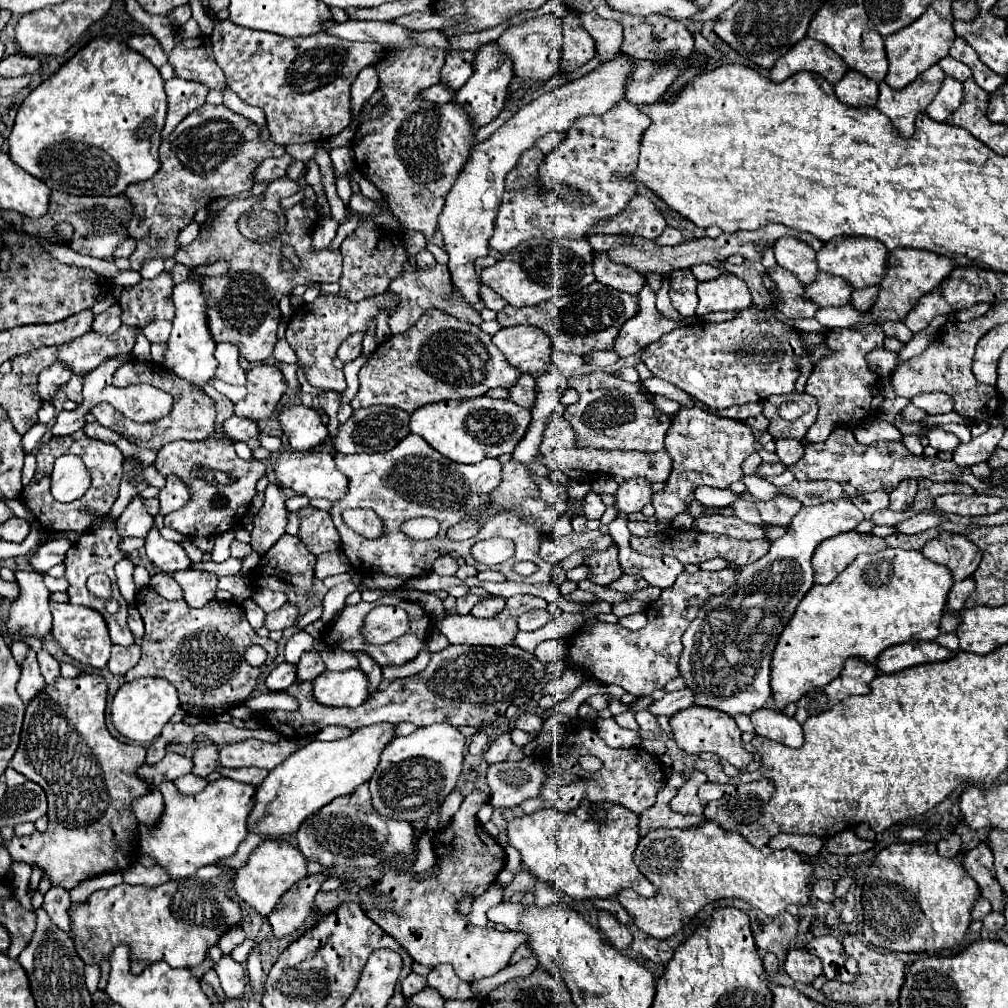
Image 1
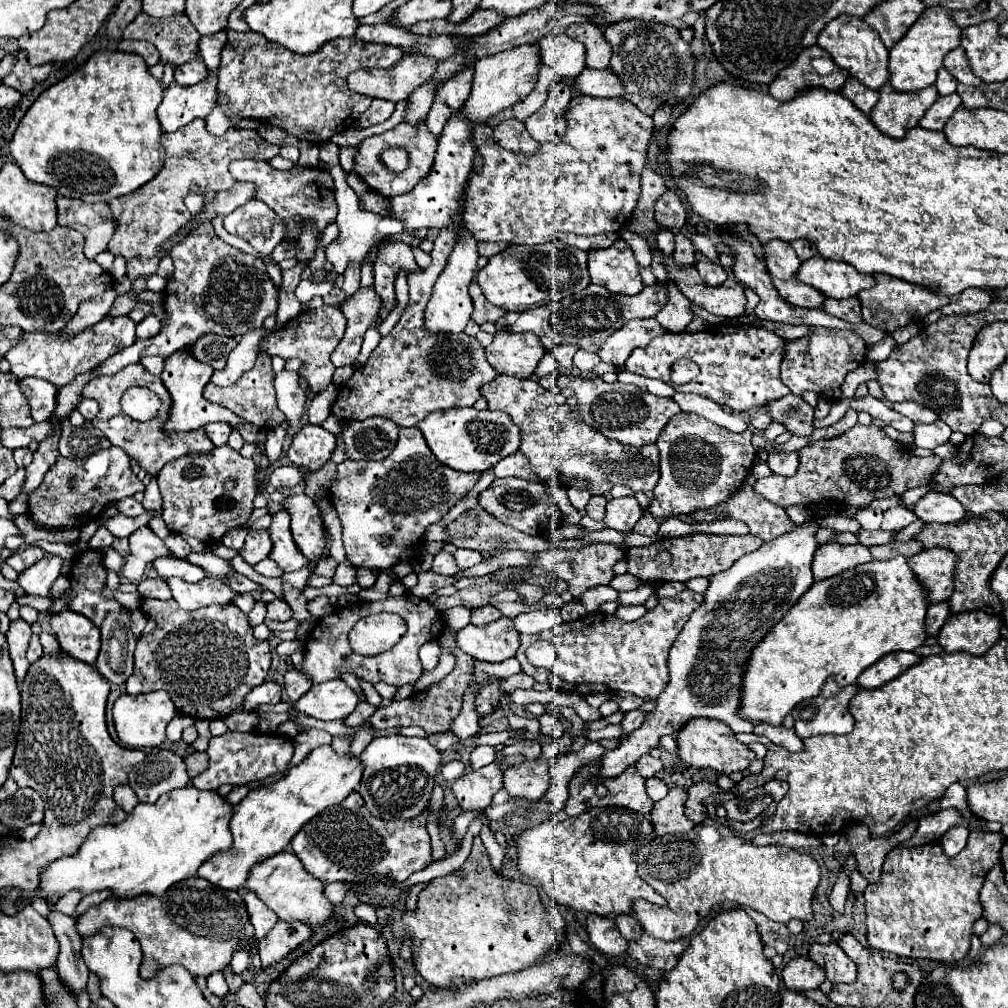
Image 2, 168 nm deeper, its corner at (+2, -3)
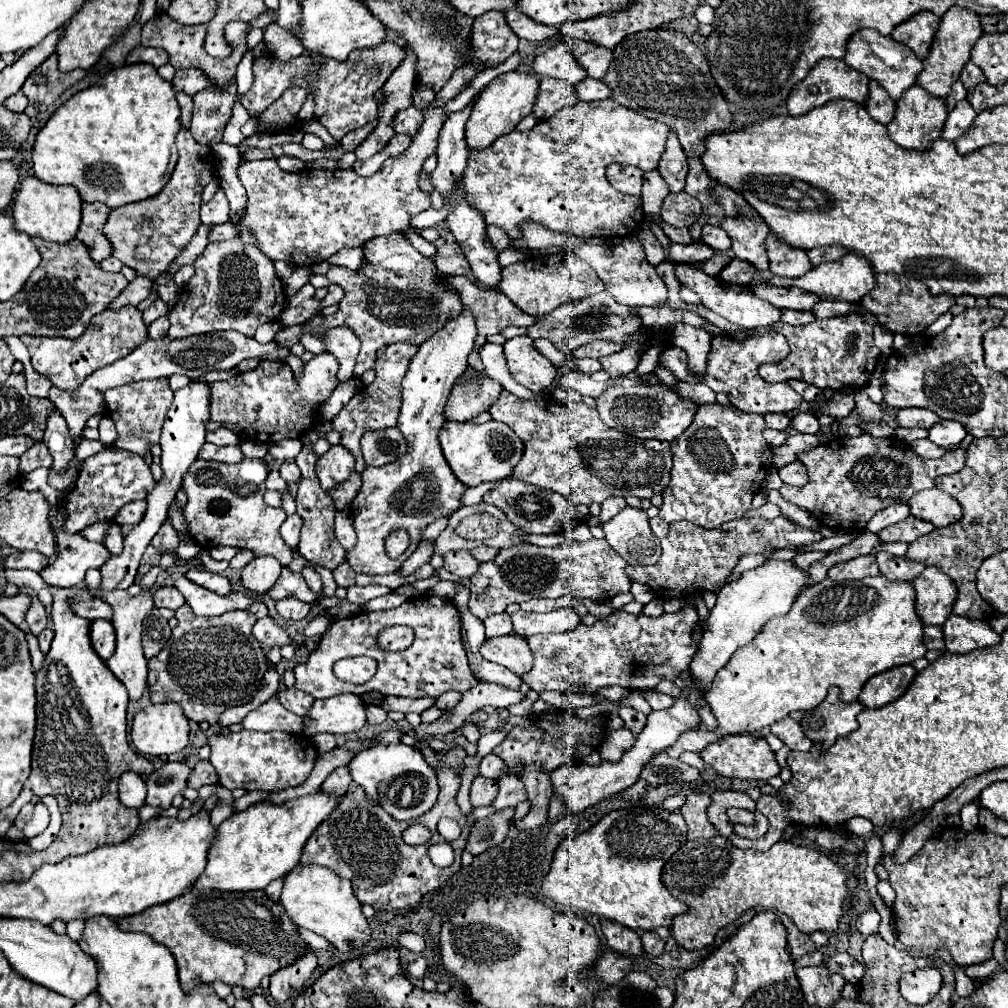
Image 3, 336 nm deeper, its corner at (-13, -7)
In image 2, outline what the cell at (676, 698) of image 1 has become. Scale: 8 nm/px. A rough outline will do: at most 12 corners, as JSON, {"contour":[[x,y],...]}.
{"contour":[[627,712],[621,722],[623,732],[629,734],[645,722],[647,712]]}

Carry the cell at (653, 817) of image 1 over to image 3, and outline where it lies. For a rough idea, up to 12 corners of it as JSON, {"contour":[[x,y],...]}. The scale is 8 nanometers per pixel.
{"contour":[[690,794],[680,808],[688,838],[714,838],[718,830],[706,816],[708,794]]}

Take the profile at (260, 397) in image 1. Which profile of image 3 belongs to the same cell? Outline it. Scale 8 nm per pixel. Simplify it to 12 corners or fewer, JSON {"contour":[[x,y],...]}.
{"contour":[[315,355],[209,383],[210,420],[266,444],[300,438],[338,386]]}

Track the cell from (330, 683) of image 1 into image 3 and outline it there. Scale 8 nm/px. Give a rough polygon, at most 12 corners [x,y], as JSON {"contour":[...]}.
{"contour":[[356,694],[316,700],[304,734],[352,734],[366,724]]}

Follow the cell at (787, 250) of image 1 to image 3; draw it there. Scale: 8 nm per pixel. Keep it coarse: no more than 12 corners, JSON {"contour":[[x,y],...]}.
{"contour":[[768,234],[770,272],[798,278],[812,268],[802,248]]}

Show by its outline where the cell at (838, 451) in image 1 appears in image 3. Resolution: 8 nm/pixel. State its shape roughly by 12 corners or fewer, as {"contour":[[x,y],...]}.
{"contour":[[834,438],[798,460],[782,498],[830,528],[862,532],[966,450],[928,460],[898,438]]}

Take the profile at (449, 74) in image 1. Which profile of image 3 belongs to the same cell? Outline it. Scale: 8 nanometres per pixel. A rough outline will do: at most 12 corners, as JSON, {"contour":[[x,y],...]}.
{"contour":[[470,106],[448,116],[438,140],[434,190],[448,198],[468,160]]}

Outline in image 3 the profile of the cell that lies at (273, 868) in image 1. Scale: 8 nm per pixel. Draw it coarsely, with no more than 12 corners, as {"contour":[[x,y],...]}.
{"contour":[[298,864],[286,914],[346,952],[370,942],[348,880]]}

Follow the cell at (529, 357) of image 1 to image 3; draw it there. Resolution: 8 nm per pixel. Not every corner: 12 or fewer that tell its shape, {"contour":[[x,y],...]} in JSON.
{"contour":[[528,336],[506,340],[504,356],[518,384],[552,386],[556,366]]}

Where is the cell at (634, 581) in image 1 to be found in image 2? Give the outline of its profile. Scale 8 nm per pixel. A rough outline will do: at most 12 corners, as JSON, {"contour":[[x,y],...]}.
{"contour":[[611,586],[589,588],[579,596],[587,614],[595,614],[603,602],[615,602]]}

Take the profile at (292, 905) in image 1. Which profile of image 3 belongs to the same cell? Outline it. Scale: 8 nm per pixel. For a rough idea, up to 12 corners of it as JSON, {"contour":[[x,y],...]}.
{"contour":[[308,952],[270,978],[272,1000],[284,1004],[306,986],[316,954]]}

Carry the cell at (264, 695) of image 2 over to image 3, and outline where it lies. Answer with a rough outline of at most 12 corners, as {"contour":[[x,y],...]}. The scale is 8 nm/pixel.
{"contour":[[278,698],[264,702],[240,722],[244,730],[302,732],[302,718]]}

